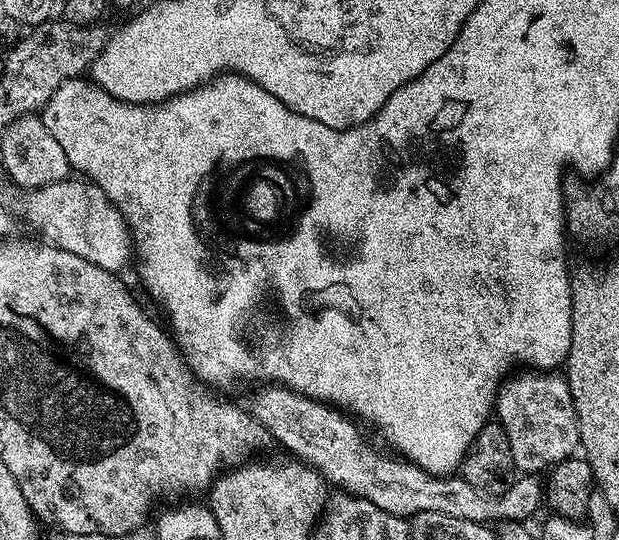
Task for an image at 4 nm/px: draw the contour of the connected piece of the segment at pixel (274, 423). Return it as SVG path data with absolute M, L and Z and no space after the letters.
M269 384L262 387L249 403L249 411L257 422L267 428L270 437L285 446L290 455L308 463L320 472L323 480L344 493L359 496L378 505L385 512L404 518L413 517L419 512L440 512L455 519L471 520L482 524L495 524L502 521L528 521L543 506L543 482L534 475L520 475L513 484L508 483L500 490L479 489L465 478L458 475L433 475L419 469L413 463L393 457L391 459L375 452L363 440L358 428L340 409L318 399L297 394L284 386Z

